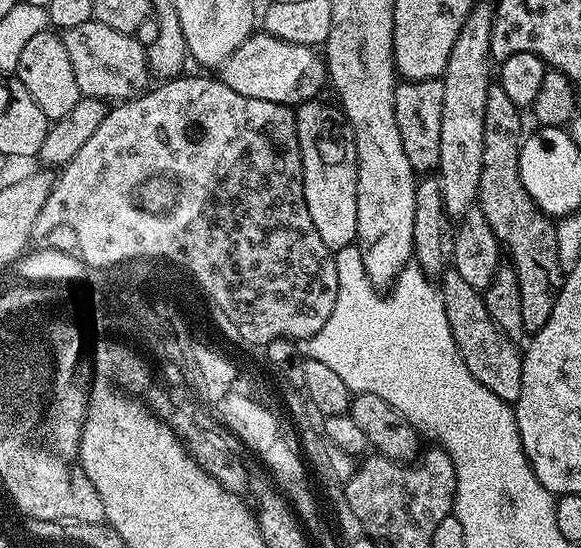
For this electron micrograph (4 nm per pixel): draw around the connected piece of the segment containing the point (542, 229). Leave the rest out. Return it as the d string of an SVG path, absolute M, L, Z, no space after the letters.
M499 84L490 85L487 112L483 116L483 176L479 176L477 206L487 224L491 224L491 232L495 232L497 241L503 244L504 253L519 280L519 300L523 300L526 331L535 332L547 324L547 316L551 316L551 308L555 308L563 271L559 260L557 222L531 200L519 176L523 141L521 114L522 107L511 104L507 92L503 92Z

